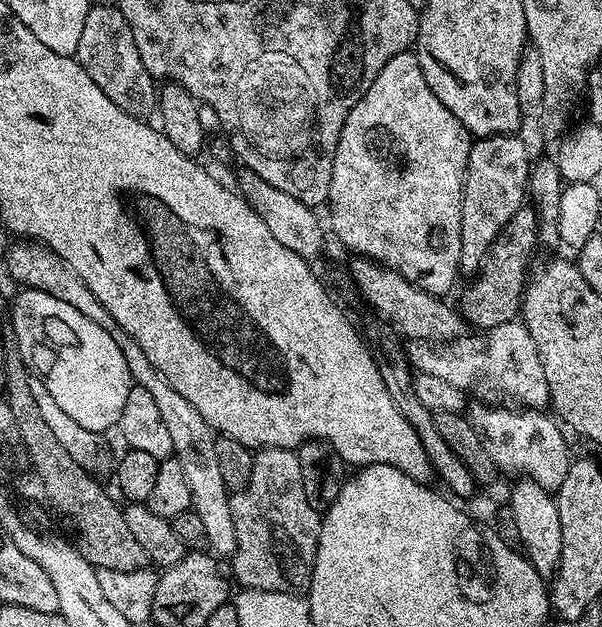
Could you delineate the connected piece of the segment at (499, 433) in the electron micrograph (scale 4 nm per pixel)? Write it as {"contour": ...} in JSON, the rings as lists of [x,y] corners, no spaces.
{"contour":[[[475,405],[469,411],[473,429],[481,437],[485,453],[493,457],[493,465],[498,467],[500,472],[507,474],[508,471],[509,474],[515,475],[514,477],[532,479],[550,493],[558,492],[565,481],[565,473],[569,473],[573,462],[572,456],[567,456],[567,443],[563,440],[564,428],[542,410],[510,411],[507,407],[499,406]]]}

